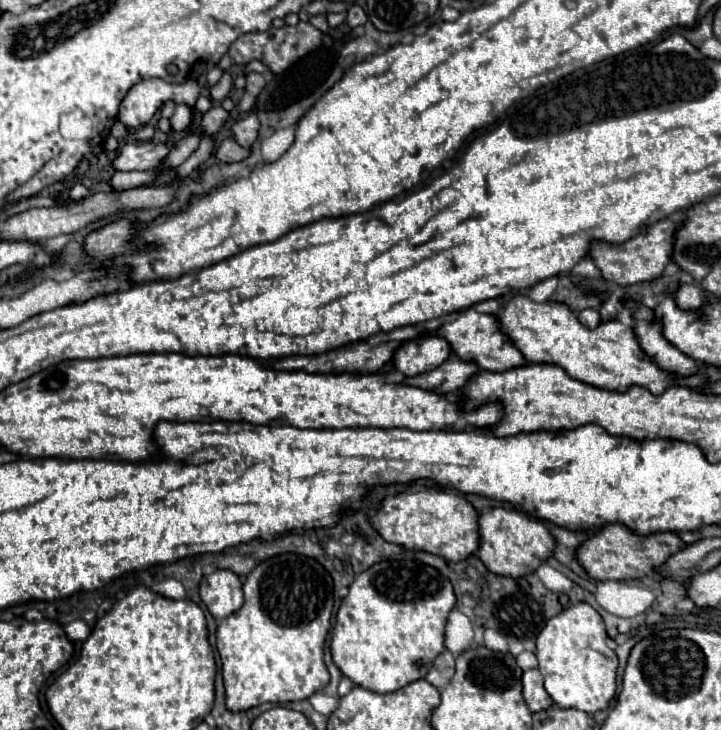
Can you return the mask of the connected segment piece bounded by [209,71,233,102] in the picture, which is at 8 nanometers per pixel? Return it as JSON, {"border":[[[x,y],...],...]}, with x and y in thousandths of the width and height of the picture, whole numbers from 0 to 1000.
{"border":[[[311,99],[302,115],[290,122],[290,132],[295,140],[307,140],[316,133],[323,110],[316,99]]]}

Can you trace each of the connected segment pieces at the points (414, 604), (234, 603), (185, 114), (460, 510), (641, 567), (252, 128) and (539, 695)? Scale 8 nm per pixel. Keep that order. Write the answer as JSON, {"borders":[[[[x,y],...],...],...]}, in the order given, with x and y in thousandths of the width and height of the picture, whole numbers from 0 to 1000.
{"borders":[[[[577,767],[524,770],[491,792],[483,816],[474,822],[466,841],[466,858],[460,863],[460,901],[474,923],[491,937],[527,951],[549,948],[566,934],[588,929],[599,915],[602,901],[616,893],[616,858],[630,827],[632,816],[627,797],[605,778]]],[[[300,781],[277,797],[277,819],[300,849],[333,836],[338,827],[336,797],[319,781]]],[[[244,142],[244,151],[241,151],[239,162],[236,162],[236,167],[239,167],[239,178],[244,178],[244,181],[258,178],[258,175],[264,173],[264,164],[266,164],[266,153],[264,153],[264,148],[255,145],[255,142]]],[[[571,668],[566,674],[533,682],[530,696],[513,710],[513,715],[535,742],[555,745],[566,753],[588,753],[624,770],[638,770],[657,759],[666,748],[663,710],[663,699],[641,677]]],[[[843,718],[838,726],[824,729],[802,751],[802,770],[824,795],[888,795],[896,789],[910,789],[913,778],[946,751],[951,751],[951,742],[929,729],[882,734],[863,718]]],[[[347,153],[347,156],[341,156],[338,162],[327,164],[327,167],[322,170],[319,181],[322,181],[322,189],[325,189],[333,200],[347,203],[350,195],[355,192],[355,186],[358,186],[358,175],[361,175],[361,167],[358,167],[355,156]]],[[[741,915],[727,921],[724,937],[727,937],[727,959],[738,975],[752,975],[768,964],[763,951],[755,945],[755,926],[749,923],[749,918]]]]}

